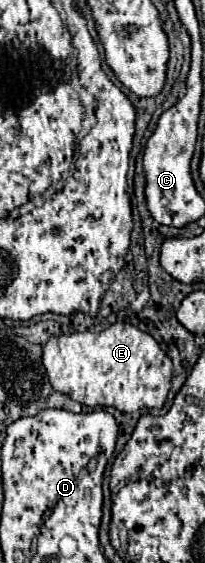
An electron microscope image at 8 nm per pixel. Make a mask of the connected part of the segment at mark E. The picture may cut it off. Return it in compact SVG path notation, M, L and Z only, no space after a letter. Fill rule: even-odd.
M115 322L109 328L93 334L93 332L71 332L61 336L51 336L43 346L43 366L49 374L51 386L67 394L71 400L81 402L85 406L105 406L117 408L121 412L135 412L141 408L161 408L167 400L167 392L171 388L171 358L161 350L153 336L141 332L133 324Z

